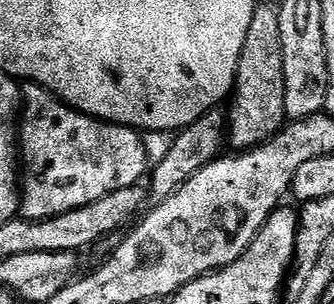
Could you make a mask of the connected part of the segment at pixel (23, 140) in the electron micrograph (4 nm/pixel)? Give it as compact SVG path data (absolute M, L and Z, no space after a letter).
M27 82L21 88L20 95L21 218L37 221L63 215L72 209L92 205L92 201L100 201L100 197L108 197L108 193L116 193L116 189L143 182L148 171L146 146L142 144L142 135L135 128L119 127L116 123L103 123L101 119L83 115L37 83Z

